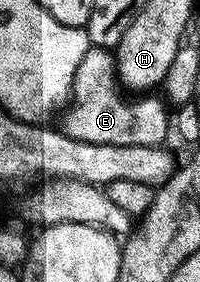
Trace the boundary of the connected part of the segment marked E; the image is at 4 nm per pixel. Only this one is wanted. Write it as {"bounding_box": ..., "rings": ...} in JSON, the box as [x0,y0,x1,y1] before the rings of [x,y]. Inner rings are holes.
{"bounding_box":[62,46,170,146],"rings":[[[92,46],[78,64],[76,83],[72,85],[74,101],[67,109],[68,120],[62,125],[63,133],[74,140],[107,146],[159,146],[170,134],[170,110],[163,101],[152,96],[140,96],[137,102],[124,98],[120,91],[122,79],[118,73],[113,51]]]}

